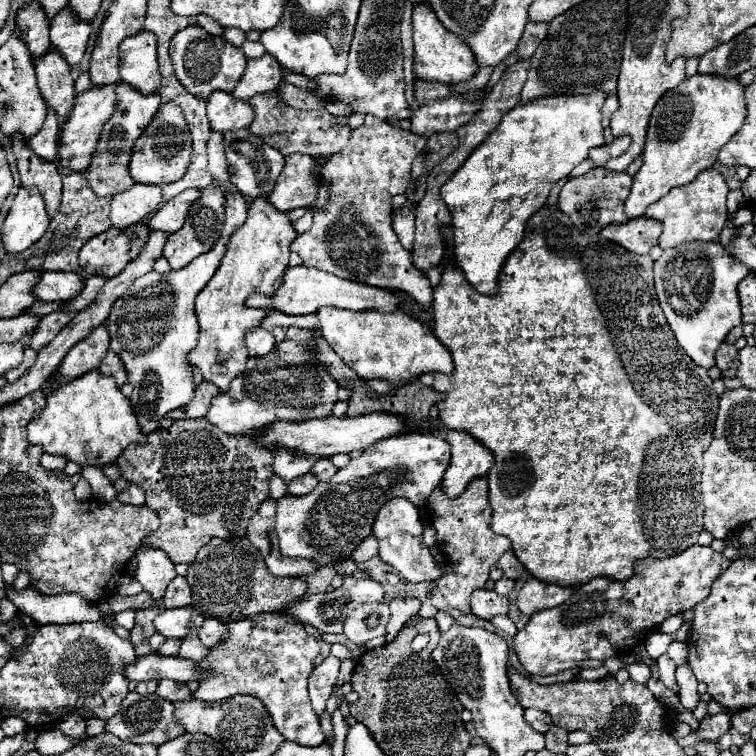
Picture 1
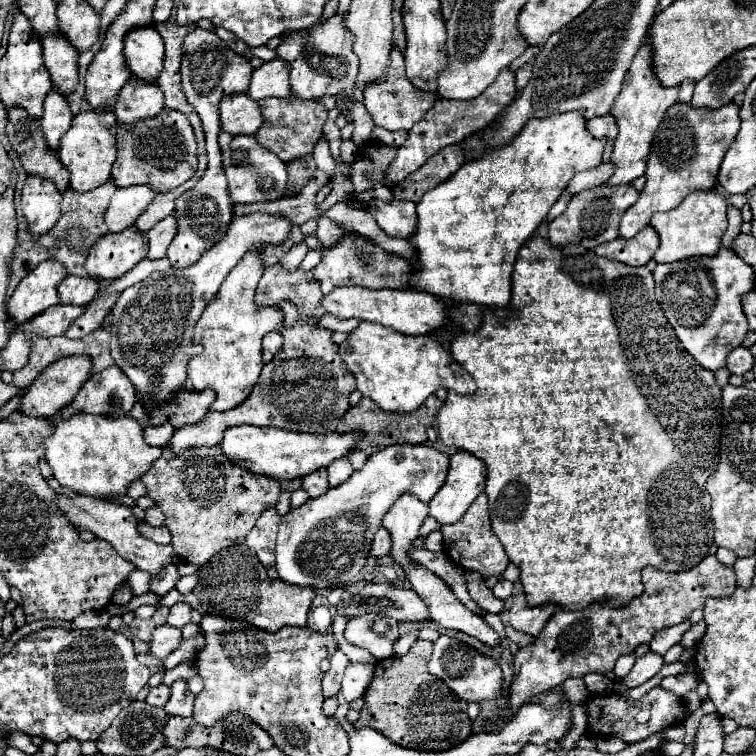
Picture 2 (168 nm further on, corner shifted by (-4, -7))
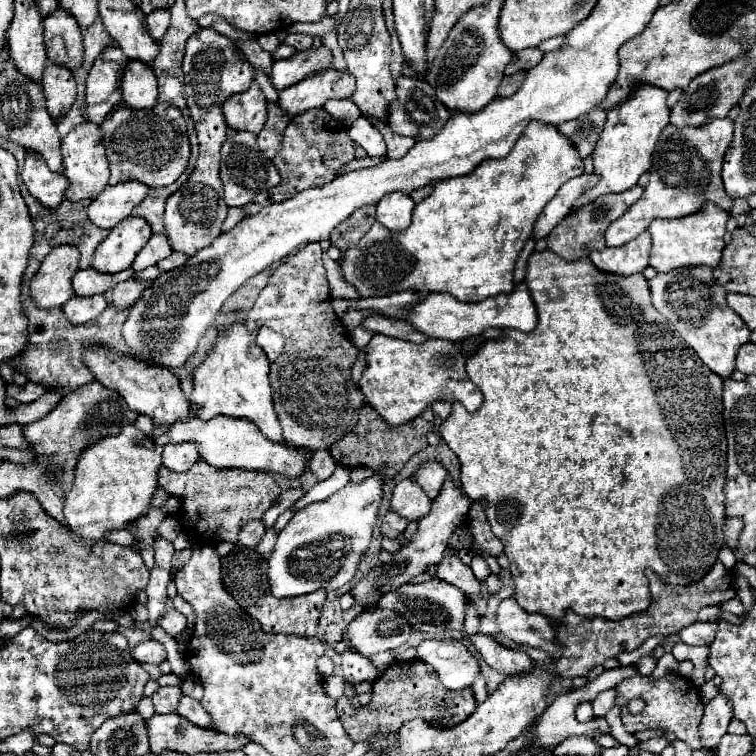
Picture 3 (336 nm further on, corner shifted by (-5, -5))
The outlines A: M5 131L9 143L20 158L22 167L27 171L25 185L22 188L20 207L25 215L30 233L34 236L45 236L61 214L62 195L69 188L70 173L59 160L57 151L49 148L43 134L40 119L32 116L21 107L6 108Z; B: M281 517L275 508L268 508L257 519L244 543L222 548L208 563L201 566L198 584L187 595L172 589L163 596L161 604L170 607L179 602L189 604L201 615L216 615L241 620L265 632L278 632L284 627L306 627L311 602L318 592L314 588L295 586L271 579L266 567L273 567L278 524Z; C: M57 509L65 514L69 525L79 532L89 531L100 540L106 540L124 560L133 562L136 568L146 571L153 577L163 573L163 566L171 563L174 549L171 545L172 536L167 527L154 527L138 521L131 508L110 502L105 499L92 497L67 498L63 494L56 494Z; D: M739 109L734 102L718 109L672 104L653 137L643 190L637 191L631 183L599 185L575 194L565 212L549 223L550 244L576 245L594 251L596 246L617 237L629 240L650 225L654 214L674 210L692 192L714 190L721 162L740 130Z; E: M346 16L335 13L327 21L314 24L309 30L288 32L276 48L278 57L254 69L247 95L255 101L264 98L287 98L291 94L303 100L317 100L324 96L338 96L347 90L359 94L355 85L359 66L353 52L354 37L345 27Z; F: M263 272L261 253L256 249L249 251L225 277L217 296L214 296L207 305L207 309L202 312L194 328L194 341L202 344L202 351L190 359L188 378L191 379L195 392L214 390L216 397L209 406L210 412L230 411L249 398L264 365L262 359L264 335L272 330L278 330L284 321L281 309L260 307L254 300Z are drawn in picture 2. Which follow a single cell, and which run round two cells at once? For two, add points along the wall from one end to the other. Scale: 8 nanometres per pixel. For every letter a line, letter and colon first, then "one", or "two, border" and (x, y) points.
A: two, border (28, 175), (36, 174), (50, 179), (62, 194)
B: two, border (243, 543), (248, 545), (256, 553), (257, 558), (266, 566)
C: two, border (138, 521), (137, 529), (143, 536), (161, 544), (170, 545)
D: two, border (640, 192), (637, 199), (620, 217), (617, 229), (619, 236)
E: two, border (278, 57), (284, 59), (289, 65), (288, 83), (291, 93)
F: one

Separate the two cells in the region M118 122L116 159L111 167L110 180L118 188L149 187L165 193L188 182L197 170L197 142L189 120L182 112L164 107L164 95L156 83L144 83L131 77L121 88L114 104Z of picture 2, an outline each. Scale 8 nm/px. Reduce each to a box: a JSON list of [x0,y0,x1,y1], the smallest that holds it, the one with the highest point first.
[[114,77,164,126],[110,110,197,193]]

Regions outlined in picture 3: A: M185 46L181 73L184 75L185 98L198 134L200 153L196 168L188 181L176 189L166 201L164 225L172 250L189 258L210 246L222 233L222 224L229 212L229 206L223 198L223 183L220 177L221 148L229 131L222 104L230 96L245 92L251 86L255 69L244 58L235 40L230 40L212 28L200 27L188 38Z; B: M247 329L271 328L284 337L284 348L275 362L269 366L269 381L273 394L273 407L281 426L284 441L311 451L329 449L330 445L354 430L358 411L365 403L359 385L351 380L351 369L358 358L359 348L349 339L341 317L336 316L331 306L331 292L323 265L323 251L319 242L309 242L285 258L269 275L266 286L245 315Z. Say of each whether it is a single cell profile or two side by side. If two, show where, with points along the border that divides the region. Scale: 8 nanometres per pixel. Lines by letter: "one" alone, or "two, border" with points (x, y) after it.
A: one
B: one

